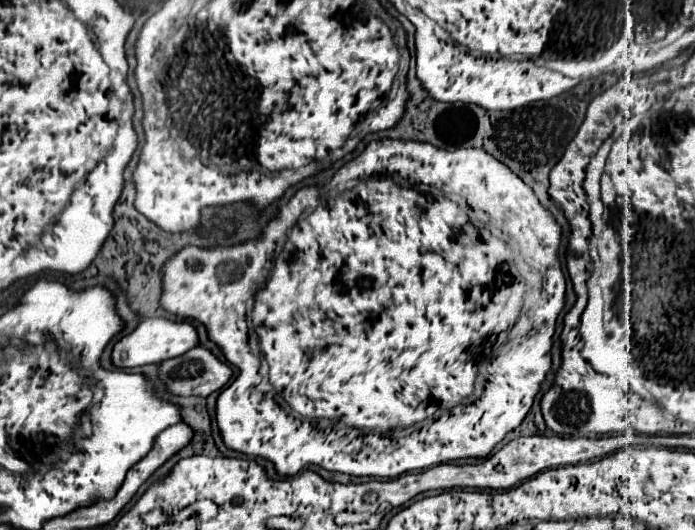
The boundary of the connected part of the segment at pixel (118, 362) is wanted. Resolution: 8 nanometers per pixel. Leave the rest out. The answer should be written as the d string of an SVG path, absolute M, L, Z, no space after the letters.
M143 319L133 333L123 335L111 351L111 363L115 367L143 367L149 363L159 363L165 359L173 359L189 351L197 345L197 331L185 321L169 321L169 319Z

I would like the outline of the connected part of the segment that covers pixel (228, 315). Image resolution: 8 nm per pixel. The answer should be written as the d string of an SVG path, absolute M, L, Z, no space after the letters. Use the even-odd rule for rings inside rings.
M381 139L381 141L371 141L371 143L369 143L369 145L367 145L367 147L365 147L365 151L363 151L363 153L361 153L361 155L359 155L359 157L355 157L355 159L353 159L353 161L351 161L351 163L347 163L347 165L345 165L345 167L341 167L341 169L339 169L339 171L337 171L337 173L335 173L335 175L334 175L334 176L333 176L333 178L332 178L332 179L331 179L331 181L329 181L329 183L327 183L327 185L313 185L313 187L301 187L301 189L299 189L299 191L297 191L297 193L295 193L295 195L293 195L293 197L291 197L291 201L289 201L289 203L287 203L287 205L285 205L285 207L281 207L281 209L279 209L279 211L277 211L277 217L275 217L275 219L271 219L271 221L269 221L269 223L267 223L267 225L265 225L265 227L263 227L263 229L261 229L261 233L259 233L259 237L255 237L255 239L249 239L249 241L245 241L245 243L237 243L237 245L223 245L223 247L209 247L209 249L205 249L205 247L193 247L193 245L187 245L187 247L183 247L183 249L181 249L181 251L177 251L177 253L173 253L173 255L171 255L171 257L169 257L169 259L167 259L167 261L165 261L165 263L163 263L163 267L161 267L161 299L159 299L159 305L161 305L161 307L163 307L163 309L165 309L165 311L169 311L169 313L173 313L173 315L177 315L177 317L185 317L185 319L195 319L195 321L199 321L199 323L201 323L201 325L203 325L203 327L205 327L205 331L207 331L207 337L209 337L209 341L211 341L211 343L215 343L215 345L217 345L217 347L219 347L219 349L221 349L221 353L223 353L223 357L225 357L225 361L227 361L227 363L229 363L229 365L231 365L231 367L235 367L235 369L237 369L237 375L235 375L235 377L233 377L233 381L231 381L231 383L229 383L229 385L227 385L227 387L225 387L225 391L221 391L221 393L219 393L219 397L217 397L217 401L215 401L215 421L217 421L217 427L219 427L219 433L221 433L221 439L223 439L223 443L225 443L225 445L227 445L227 447L229 447L229 449L231 449L231 451L239 451L239 453L245 453L245 455L253 455L253 457L255 457L255 455L257 455L257 457L263 457L263 459L267 459L267 461L271 461L271 463L273 463L273 465L275 465L275 471L277 471L277 473L279 473L279 475L287 475L287 477L291 477L291 475L297 475L297 473L299 473L299 471L301 471L301 469L303 469L303 467L307 467L307 465L319 465L319 467L323 467L323 469L325 469L325 471L339 471L339 473L345 473L345 475L351 475L351 477L385 477L385 479L393 479L393 477L399 477L399 475L403 475L403 473L407 473L407 471L415 471L415 469L429 469L429 467L433 467L433 465L441 465L441 463L449 463L449 461L459 461L459 459L469 459L469 457L487 457L487 455L489 455L489 453L491 453L491 449L493 449L493 447L495 447L495 445L497 445L497 443L501 443L501 441L503 441L503 437L505 437L505 435L507 435L507 433L511 433L511 431L513 431L513 429L517 429L517 427L519 427L519 425L521 425L521 421L523 421L523 419L525 419L525 415L527 415L527 413L529 413L529 409L531 409L531 405L533 405L533 401L535 401L535 395L537 395L537 393L539 393L539 389L541 389L541 383L543 383L543 381L545 381L545 377L547 377L547 373L549 373L549 369L551 369L551 337L553 337L553 333L555 333L555 321L557 321L557 315L559 315L559 313L561 313L561 309L563 309L563 305L565 305L565 277L563 277L563 271L561 271L561 263L559 263L559 259L557 259L557 251L559 251L559 245L561 245L561 225L559 225L559 223L555 223L555 217L553 217L553 215L551 215L551 211L549 211L549 209L547 209L547 207L543 207L543 203L541 203L541 201L539 201L539 199L537 199L537 195L535 195L535 193L533 193L533 189L531 189L531 187L529 187L529 185L527 185L527 183L523 183L523 181L521 181L521 179L519 179L519 177L517 177L517 175L515 175L515 173L513 173L513 171L511 171L511 169L509 169L509 167L507 167L507 165L505 165L505 163L499 163L499 161L497 161L497 159L495 159L495 157L491 157L491 155L487 155L487 153L485 153L485 151L483 151L483 149L475 149L475 147L467 147L467 149L465 149L465 147L459 147L459 149L455 149L455 151L447 151L447 149L439 149L439 147L435 147L435 145L431 145L431 143L423 143L423 141L405 141L405 139ZM335 190L336 190L336 191L337 191L337 190L340 190L340 191L341 191L341 192L342 192L342 193L339 193L339 195L335 195L335 197L327 197L327 196L329 196L329 195L330 195L330 194L331 194L331 193L332 193L332 192L333 192L333 191L335 191ZM451 193L459 193L459 195L463 195L463 197L467 197L467 201L469 201L469 205L471 205L471 207L473 207L473 209L483 209L483 211L487 211L487 215L489 215L489 217L491 217L491 225L493 225L493 227L499 227L499 229L503 229L503 231L505 231L505 239L499 239L499 237L495 237L495 235L493 235L493 233L491 233L491 231L489 231L489 233L487 233L487 235L485 235L485 231L483 231L483 229L485 229L485 221L481 221L481 219L471 219L471 209L469 209L469 211L467 211L467 207L461 207L461 205L459 205L459 203L457 203L457 201L453 201L453 199L449 199L449 197L447 197L447 195L451 195ZM309 209L311 209L311 211L313 211L313 209L315 209L315 211L313 211L313 213L311 213L311 215L307 215L307 217L305 217L305 219L301 219L301 221L299 221L299 223L297 223L297 222L298 222L298 220L299 220L299 218L300 218L300 216L299 216L299 215L301 215L301 213L303 213L303 211L309 211ZM525 257L527 257L527 261L529 261L529 263L531 263L531 265L533 265L533 267L535 267L535 269L539 269L539 271L541 271L541 273L545 273L545 285L543 285L543 291L542 291L542 293L540 293L540 294L537 294L537 293L534 293L534 291L533 291L533 289L531 289L531 290L530 290L530 291L529 291L529 292L527 292L527 285L525 285L525 283L519 283L519 281L515 281L515 279L516 279L516 274L512 274L512 273L513 273L513 272L514 272L514 269L513 269L513 267L514 267L514 266L516 266L516 264L517 264L517 263L519 263L519 262L526 262L526 260L525 260L525 259L526 259L526 258L525 258ZM503 270L504 270L504 271L506 271L506 272L507 272L507 273L509 273L509 274L511 274L511 275L512 275L512 276L514 276L514 278L515 278L515 279L505 279L505 283L503 283ZM251 301L253 301L253 309L251 309L251 323L255 323L255 325L251 325L251 331L253 331L253 333L255 333L255 335L257 335L257 337L259 337L259 345L261 345L261 353L263 353L263 355L265 355L265 361L267 361L267 365L269 365L269 383L271 383L271 385L273 385L273 391L275 391L275 393L259 393L259 391L255 391L255 387L257 387L257 385L259 385L259 381L261 381L261 377L259 377L259 373L257 373L257 365L259 365L259 359L257 359L257 357L253 357L253 353L251 353L251 347L249 347L249 343L247 343L247 329L249 329L249 325L247 325L247 311L249 311L249 309L247 309L247 305L249 305L249 303L251 303ZM487 341L493 341L493 353L491 353L491 355L493 355L493 357L491 357L491 359L489 359L489 381L487 381L487 385L485 385L485 391L483 391L483 395L481 395L481 397L479 397L479 399L477 399L477 401L465 401L465 399L467 399L467 397L471 397L471 395L473 395L473 383L475 383L475 379L477 379L477 375L479 375L479 369L477 369L477 365L479 365L479 361L481 361L481 359L483 359L483 345L485 345L485 343L487 343Z

